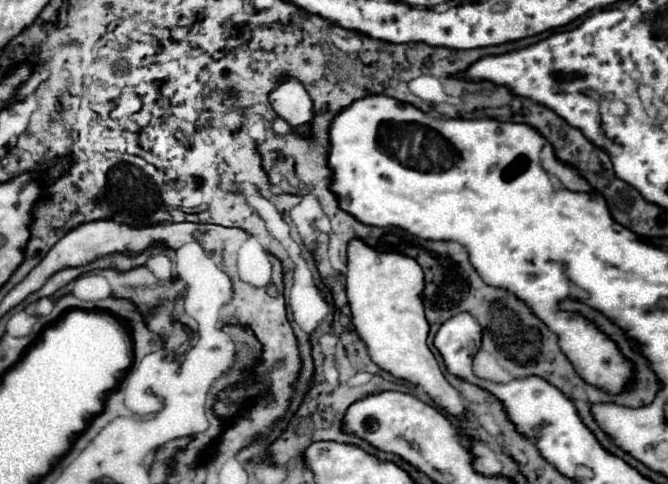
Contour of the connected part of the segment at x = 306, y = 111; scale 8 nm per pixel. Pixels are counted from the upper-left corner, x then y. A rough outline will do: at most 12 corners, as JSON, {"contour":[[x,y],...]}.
{"contour":[[297,79],[271,91],[275,113],[297,135],[313,135],[313,101]]}

